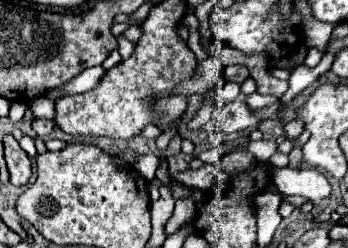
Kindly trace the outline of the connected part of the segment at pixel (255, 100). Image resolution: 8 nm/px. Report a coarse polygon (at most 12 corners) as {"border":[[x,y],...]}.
{"border":[[259,93],[245,97],[245,103],[255,111],[275,103],[275,97]]}

